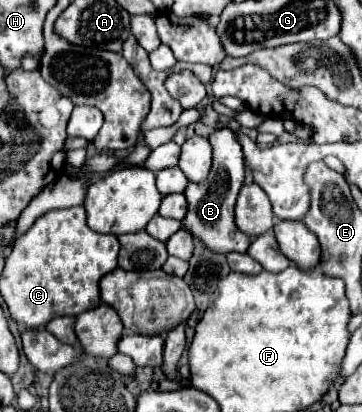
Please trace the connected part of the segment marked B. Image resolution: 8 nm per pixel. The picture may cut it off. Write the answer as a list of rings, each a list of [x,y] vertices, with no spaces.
[[[219,128],[209,136],[209,144],[213,148],[213,168],[209,176],[199,182],[199,184],[189,184],[185,190],[187,202],[189,202],[189,212],[181,220],[183,228],[189,230],[193,236],[201,238],[203,244],[209,250],[229,254],[229,252],[247,252],[251,238],[243,234],[235,226],[235,200],[239,194],[239,188],[243,186],[243,176],[245,176],[245,162],[243,162],[243,152],[241,144],[237,140],[237,134],[231,128]]]

